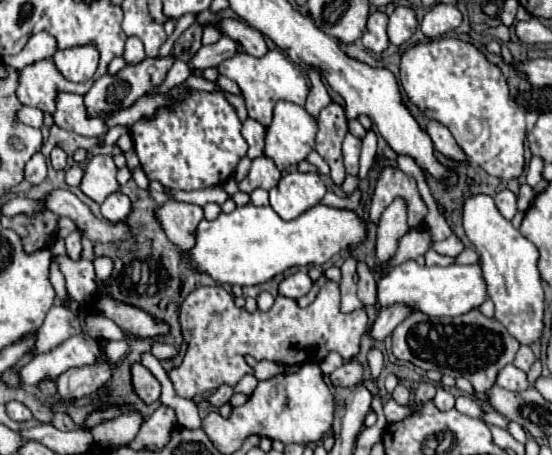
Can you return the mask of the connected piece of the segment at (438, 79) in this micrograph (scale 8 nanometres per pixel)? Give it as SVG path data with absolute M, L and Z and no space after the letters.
M440 38L416 44L402 54L400 60L400 84L408 100L418 106L418 110L446 126L460 148L470 156L470 162L484 168L488 174L500 180L514 180L524 170L524 140L526 140L526 118L524 112L510 100L508 84L500 68L490 64L484 54L472 44L456 38Z

